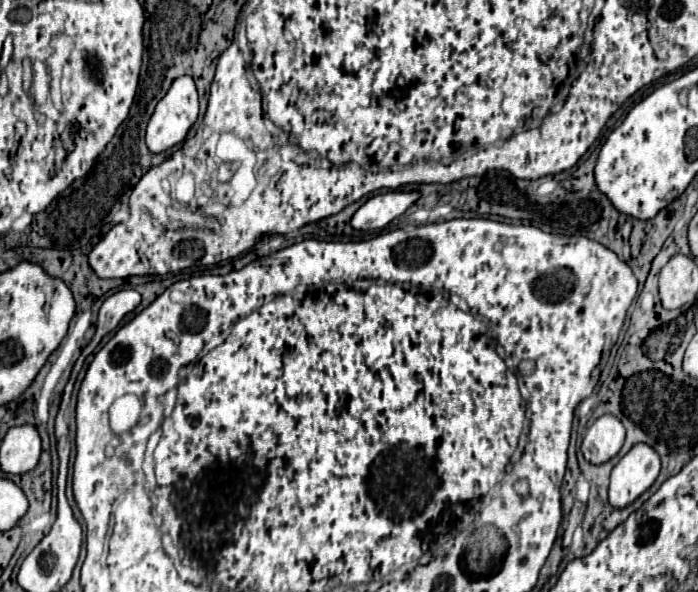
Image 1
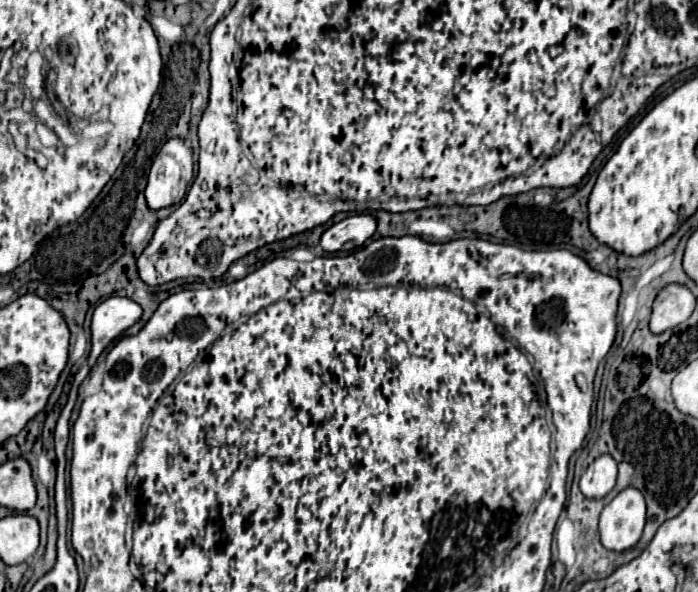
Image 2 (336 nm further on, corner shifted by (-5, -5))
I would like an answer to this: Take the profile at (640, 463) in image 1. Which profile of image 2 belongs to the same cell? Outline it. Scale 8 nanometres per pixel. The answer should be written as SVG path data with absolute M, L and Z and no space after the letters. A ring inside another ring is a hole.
M638 489L618 493L600 513L600 543L608 551L628 551L640 537L646 523L646 503Z

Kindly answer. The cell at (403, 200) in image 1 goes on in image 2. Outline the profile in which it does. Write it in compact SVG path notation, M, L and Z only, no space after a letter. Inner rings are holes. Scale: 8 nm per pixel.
M352 215L328 227L320 237L320 247L326 253L360 249L376 231L376 219L372 215Z

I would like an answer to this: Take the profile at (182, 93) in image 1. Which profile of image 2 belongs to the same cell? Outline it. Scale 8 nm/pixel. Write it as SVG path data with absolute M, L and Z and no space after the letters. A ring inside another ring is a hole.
M170 139L156 155L148 185L144 191L146 203L152 211L172 207L182 201L192 179L192 149L180 141Z

